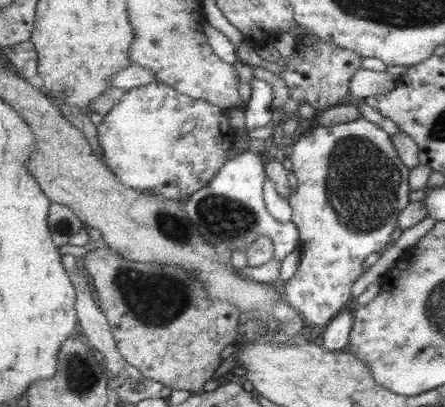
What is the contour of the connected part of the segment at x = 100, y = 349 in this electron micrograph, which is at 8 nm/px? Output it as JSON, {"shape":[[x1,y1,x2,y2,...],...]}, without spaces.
{"shape":[[61,255,61,263,65,267,65,272,69,273,70,280,73,281,74,288,77,289,77,318,80,333,87,340,90,348,94,348,102,357,106,368,113,376,117,376,121,369,120,363,124,362,117,346,114,345,113,334,109,331,109,323,105,314,96,307,96,302,90,294,90,288,83,274,81,266,82,258,72,255]]}

